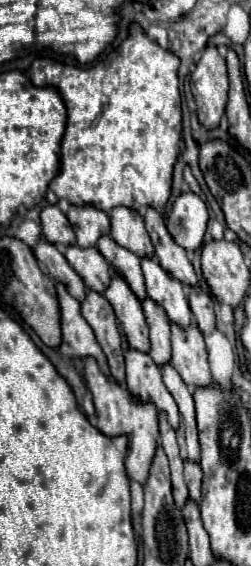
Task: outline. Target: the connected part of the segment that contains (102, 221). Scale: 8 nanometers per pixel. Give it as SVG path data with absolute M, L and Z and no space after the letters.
M70 205L66 217L72 223L72 229L76 233L76 243L80 247L96 245L98 237L110 231L108 215L92 205Z

